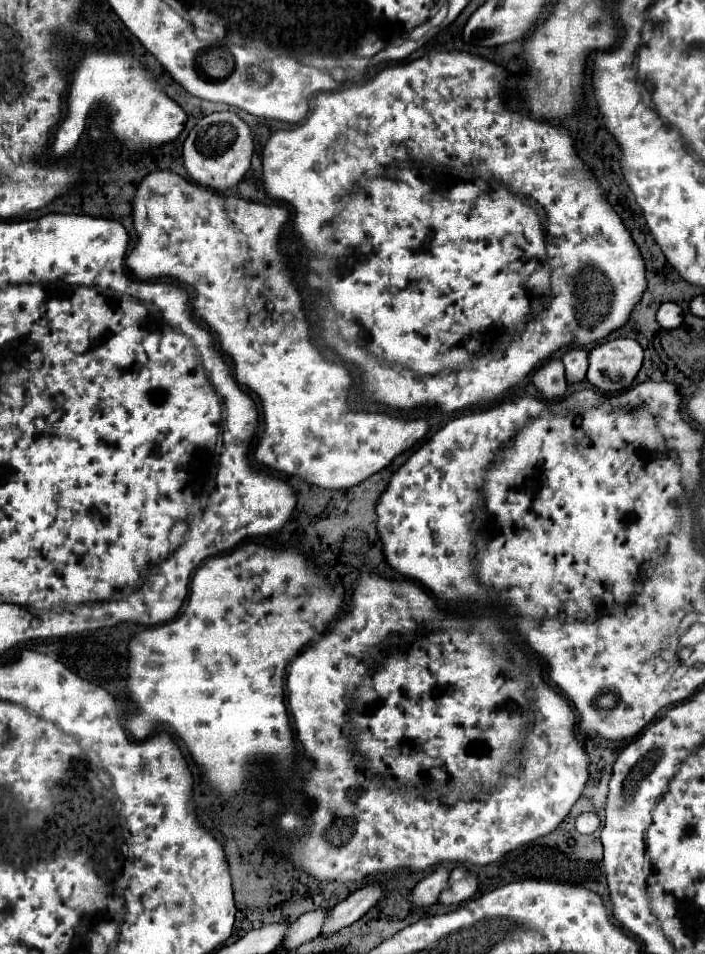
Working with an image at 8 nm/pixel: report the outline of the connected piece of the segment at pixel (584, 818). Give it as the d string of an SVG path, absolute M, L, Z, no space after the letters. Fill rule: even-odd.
M581 813L581 815L577 817L577 831L589 835L589 833L597 831L599 823L601 823L601 821L599 821L599 817L597 817L595 813Z

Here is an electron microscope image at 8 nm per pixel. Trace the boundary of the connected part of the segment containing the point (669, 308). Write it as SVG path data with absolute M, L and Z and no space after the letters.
M673 301L663 303L657 311L657 323L663 329L677 329L683 323L683 309Z

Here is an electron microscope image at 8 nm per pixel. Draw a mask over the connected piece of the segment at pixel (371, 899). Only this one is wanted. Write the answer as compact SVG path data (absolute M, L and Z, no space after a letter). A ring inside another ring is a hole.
M367 885L363 889L357 889L345 901L341 901L333 909L329 909L329 913L325 915L325 921L323 921L321 937L329 937L329 935L349 927L351 923L361 919L381 897L383 897L383 889L379 885Z

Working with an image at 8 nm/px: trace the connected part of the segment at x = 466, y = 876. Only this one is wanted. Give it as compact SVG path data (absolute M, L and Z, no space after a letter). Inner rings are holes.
M463 865L455 867L451 871L451 879L449 879L449 889L445 889L439 897L441 905L461 905L467 899L471 899L477 891L477 875L469 869L465 869Z

